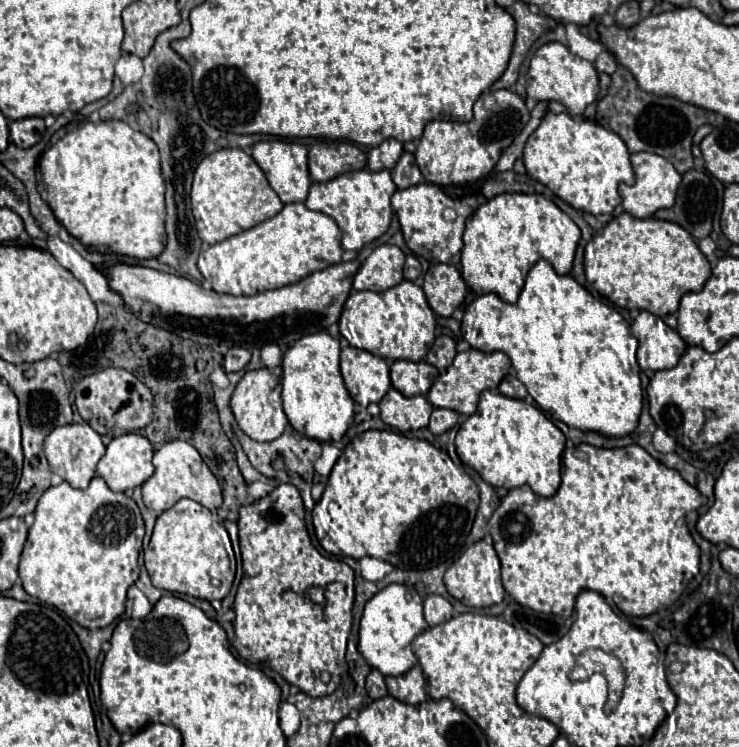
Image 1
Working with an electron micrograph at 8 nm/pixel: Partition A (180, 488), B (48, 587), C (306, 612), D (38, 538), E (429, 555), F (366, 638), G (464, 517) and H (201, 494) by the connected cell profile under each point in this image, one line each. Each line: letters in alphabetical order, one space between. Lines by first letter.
A H
B D
C
E G
F

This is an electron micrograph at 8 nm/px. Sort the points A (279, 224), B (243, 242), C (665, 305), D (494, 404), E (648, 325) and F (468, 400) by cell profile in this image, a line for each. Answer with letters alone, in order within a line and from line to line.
A B
C
D
E
F

